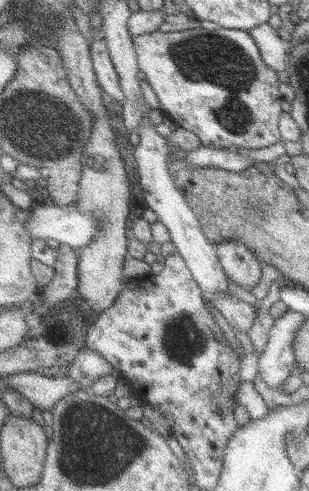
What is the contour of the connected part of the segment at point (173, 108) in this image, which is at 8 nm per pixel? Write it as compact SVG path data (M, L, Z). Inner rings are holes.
M202 27L191 30L163 33L151 31L132 38L132 49L137 60L137 69L143 72L145 81L152 88L158 109L171 122L195 134L201 146L221 149L234 146L255 150L282 140L277 130L277 118L281 112L277 76L259 58L248 31L218 27L208 31Z

